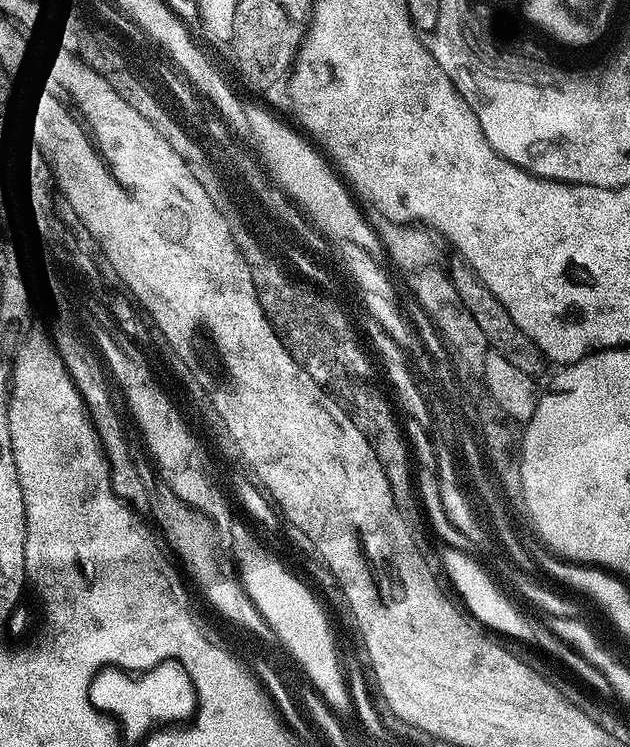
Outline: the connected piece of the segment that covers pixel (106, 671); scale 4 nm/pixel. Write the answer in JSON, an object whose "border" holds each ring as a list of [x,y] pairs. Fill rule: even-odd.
{"border":[[[166,656],[166,658],[160,658],[156,660],[154,664],[148,664],[148,666],[140,666],[140,668],[134,668],[134,666],[122,666],[122,664],[116,664],[116,662],[106,662],[106,664],[98,664],[96,670],[90,674],[88,678],[88,686],[86,686],[86,702],[80,702],[80,712],[90,712],[92,716],[98,716],[94,714],[94,706],[102,706],[106,710],[114,710],[118,716],[202,716],[202,696],[198,692],[198,686],[196,686],[196,680],[192,678],[190,670],[188,668],[182,668],[182,660],[176,658],[176,656]]]}

